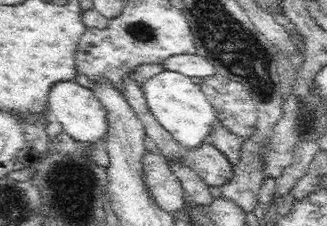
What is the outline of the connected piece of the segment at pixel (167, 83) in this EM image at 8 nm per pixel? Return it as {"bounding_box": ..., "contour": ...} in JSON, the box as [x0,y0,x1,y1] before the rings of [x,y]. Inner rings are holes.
{"bounding_box":[141,69,218,150],"contour":[[[166,69],[152,76],[150,80],[146,80],[141,87],[150,111],[154,113],[156,120],[170,132],[179,146],[184,146],[189,150],[205,142],[206,136],[212,132],[218,118],[197,79]]]}

